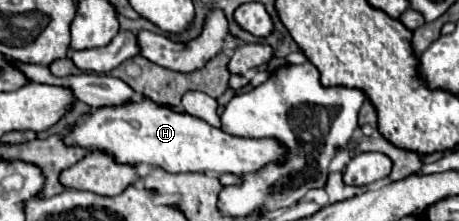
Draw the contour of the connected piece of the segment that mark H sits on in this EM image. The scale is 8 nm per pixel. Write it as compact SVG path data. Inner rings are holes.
M147 97L131 101L123 107L95 109L91 115L85 117L85 121L77 123L75 129L65 135L65 139L67 145L107 151L119 163L153 163L155 167L163 167L169 173L197 171L213 175L249 175L267 167L269 163L279 165L287 161L287 147L277 139L233 137L189 113L173 113L171 109L157 105Z

